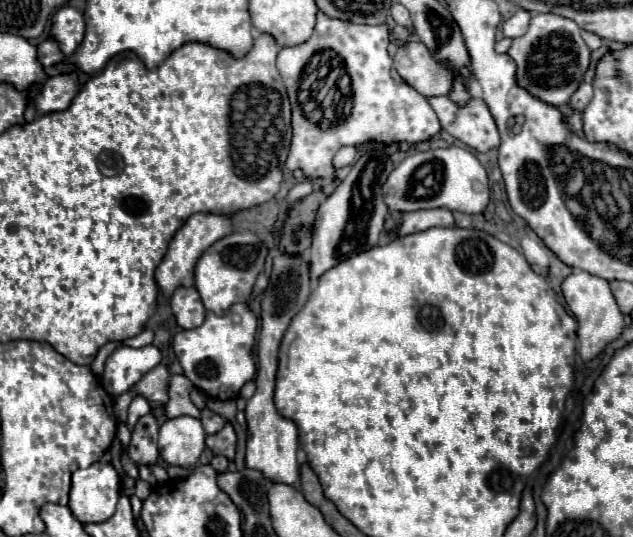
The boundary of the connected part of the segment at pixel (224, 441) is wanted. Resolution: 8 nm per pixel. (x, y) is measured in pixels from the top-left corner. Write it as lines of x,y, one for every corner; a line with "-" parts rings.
226,423
222,431
208,435
206,437
206,445
216,453
216,455
224,455
228,461
234,459
234,451
236,451
236,431
232,427
232,423

